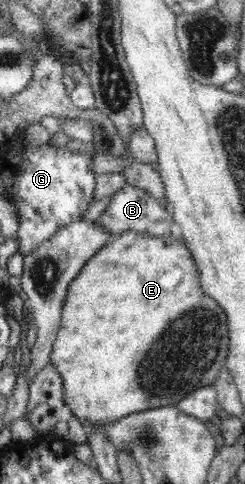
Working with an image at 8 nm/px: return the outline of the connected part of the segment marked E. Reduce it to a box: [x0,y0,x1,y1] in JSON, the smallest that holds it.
[49,231,228,424]

